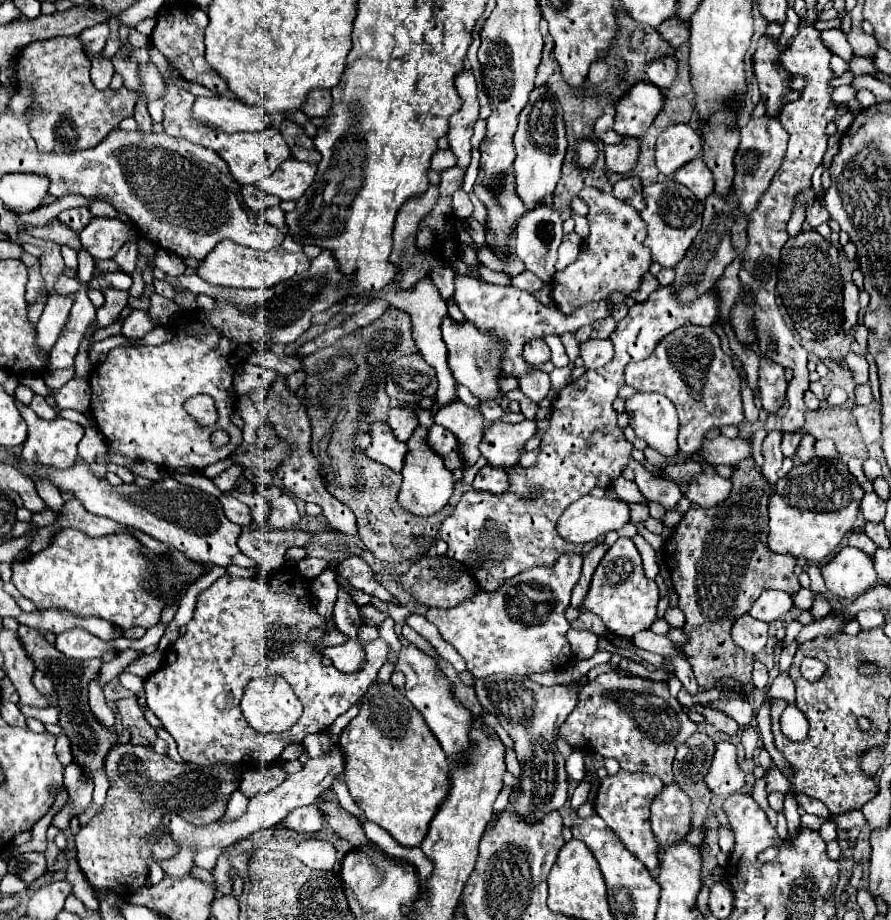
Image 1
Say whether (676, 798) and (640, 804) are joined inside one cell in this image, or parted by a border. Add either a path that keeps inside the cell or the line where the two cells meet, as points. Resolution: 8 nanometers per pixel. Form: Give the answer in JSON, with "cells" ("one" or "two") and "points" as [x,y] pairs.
{"cells":"two","points":[[661,848],[655,840],[654,833],[652,833],[650,817],[652,801],[664,788],[665,784]]}

